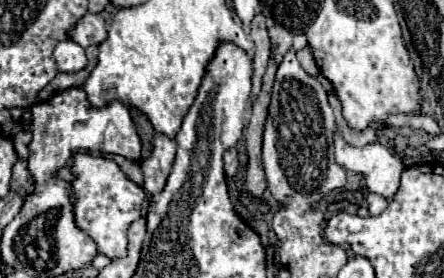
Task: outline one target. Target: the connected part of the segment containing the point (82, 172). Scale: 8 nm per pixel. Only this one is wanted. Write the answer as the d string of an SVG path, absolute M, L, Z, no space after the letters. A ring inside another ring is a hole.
M78 151L74 155L70 171L76 177L74 181L70 181L72 187L70 197L74 203L78 229L82 229L88 237L94 239L102 255L110 259L126 257L126 231L130 223L134 223L140 217L142 201L146 199L146 189L136 185L130 177L124 175L124 171L112 159L102 155Z

